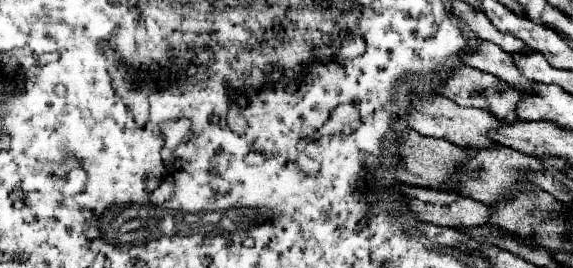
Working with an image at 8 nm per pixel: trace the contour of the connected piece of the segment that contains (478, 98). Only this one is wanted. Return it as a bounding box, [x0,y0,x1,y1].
[438,67,524,121]

